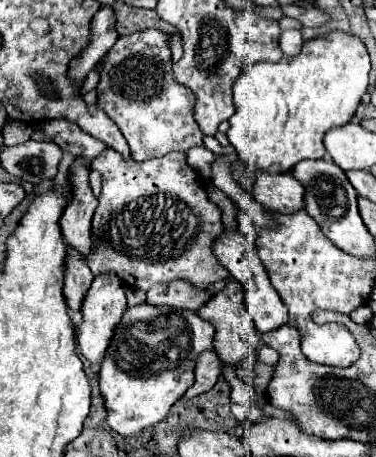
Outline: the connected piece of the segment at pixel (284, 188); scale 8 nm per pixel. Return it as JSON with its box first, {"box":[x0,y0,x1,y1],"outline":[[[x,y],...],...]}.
{"box":[253,172,303,214],"outline":[[[261,172],[253,188],[253,198],[273,212],[295,214],[303,208],[303,184],[291,174]]]}

